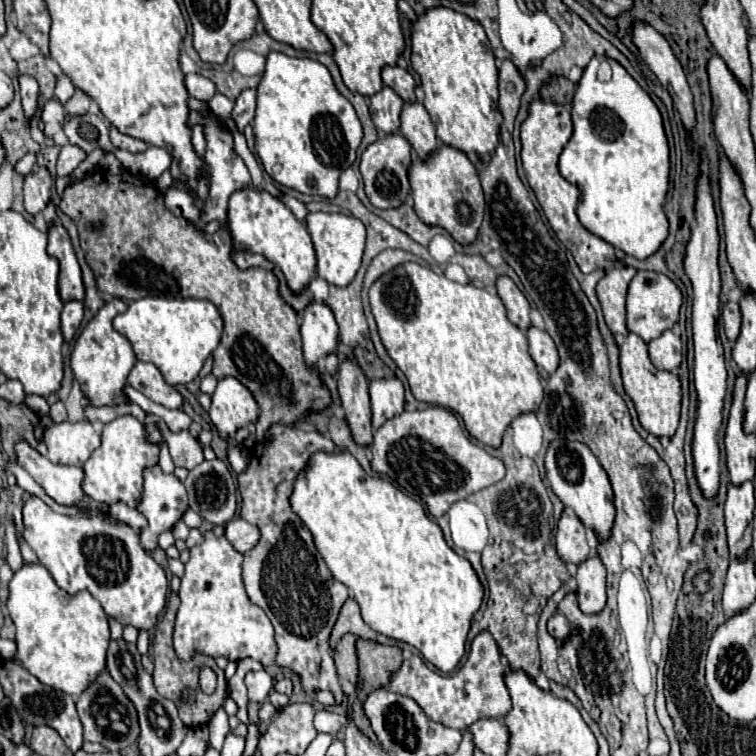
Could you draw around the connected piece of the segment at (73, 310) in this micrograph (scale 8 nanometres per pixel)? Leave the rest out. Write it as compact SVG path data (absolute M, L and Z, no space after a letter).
M68 300L64 302L64 310L62 310L62 334L64 340L72 340L76 336L76 330L82 322L82 314L84 314L84 304L80 300Z

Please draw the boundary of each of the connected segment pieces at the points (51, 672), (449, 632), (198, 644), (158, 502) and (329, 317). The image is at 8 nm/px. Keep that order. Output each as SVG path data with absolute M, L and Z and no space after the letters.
M22 566L10 580L6 608L16 626L16 658L42 684L70 696L80 696L106 670L106 650L110 644L108 618L100 602L88 592L70 596L56 586L44 566Z
M336 450L334 454L316 452L316 454L308 460L306 468L298 474L298 480L296 480L296 484L294 484L294 492L292 492L292 496L290 496L290 504L292 504L292 510L302 518L302 522L304 522L304 524L308 526L308 530L312 532L314 544L316 544L320 556L324 558L324 562L328 564L332 576L334 576L338 582L342 582L342 584L352 592L354 600L360 604L364 622L366 622L372 630L376 630L376 632L380 632L380 634L384 634L384 636L388 636L388 638L394 638L394 640L398 640L398 642L406 642L406 644L410 644L410 646L414 646L414 648L418 648L420 654L422 654L430 664L434 664L436 668L440 668L442 672L452 672L452 670L458 666L460 658L464 656L464 646L466 646L466 638L468 638L468 632L470 632L472 618L474 618L474 614L478 612L478 608L482 606L482 600L484 600L484 586L480 586L480 580L478 580L478 576L476 576L476 572L474 572L474 568L472 568L472 564L470 564L466 558L458 556L458 554L446 544L440 526L426 516L424 506L422 506L421 502L418 499L416 501L412 496L406 494L406 492L400 490L396 485L386 479L368 476L368 474L360 468L360 464L356 462L354 456L350 456L348 452Z
M204 532L204 542L190 548L190 560L186 562L186 570L180 584L180 608L174 624L174 650L178 660L188 662L198 652L218 658L226 656L228 660L254 658L262 662L262 666L272 666L276 660L276 642L274 628L268 616L260 606L254 606L242 584L242 554L232 548L232 544L222 536L216 538L212 532Z
M160 466L146 468L144 472L144 490L142 490L142 502L138 504L138 510L148 518L148 526L142 528L140 532L140 544L146 550L154 550L158 544L158 536L164 530L170 530L176 520L182 518L182 514L188 508L188 498L186 498L186 488L184 484L174 476L174 474L162 474Z
M312 300L302 310L302 344L304 344L304 358L308 366L316 366L326 354L336 350L336 336L338 326L334 320L334 312L324 304Z

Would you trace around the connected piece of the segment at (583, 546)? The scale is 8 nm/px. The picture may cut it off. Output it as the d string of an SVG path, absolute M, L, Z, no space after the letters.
M568 508L564 510L564 514L562 514L560 522L558 522L556 548L558 548L558 556L566 564L576 564L578 566L578 562L582 562L582 558L590 558L584 524Z

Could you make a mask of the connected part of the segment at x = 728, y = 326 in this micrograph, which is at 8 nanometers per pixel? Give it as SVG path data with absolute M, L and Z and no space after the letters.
M728 302L722 310L724 332L730 340L736 340L740 334L740 306L736 302Z

